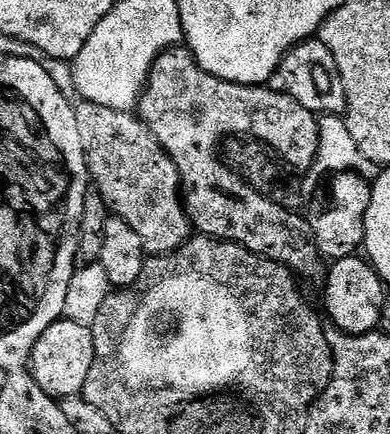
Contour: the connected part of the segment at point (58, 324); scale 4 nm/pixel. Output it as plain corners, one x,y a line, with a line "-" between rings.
62,317
49,326
47,333
43,333
39,341
35,341
28,370
39,385
39,389
43,389
43,393
62,401
82,394
93,360
95,360
95,341
92,340
91,327
84,327
79,325
79,321

